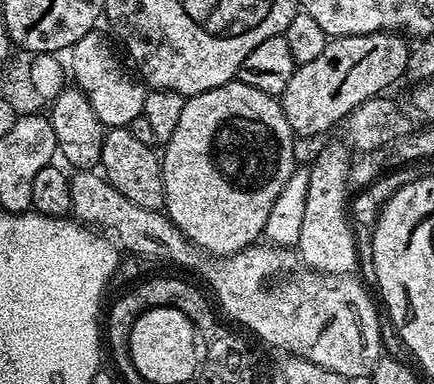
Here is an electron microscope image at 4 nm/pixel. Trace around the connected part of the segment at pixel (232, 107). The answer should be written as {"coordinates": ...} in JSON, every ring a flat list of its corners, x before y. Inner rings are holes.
{"coordinates":[[240,80,187,97,178,126,162,148,163,211,201,253,209,252,209,257,219,258,241,252,263,237,270,209,298,166,295,142,279,99,254,90,254,86,246,86]]}

